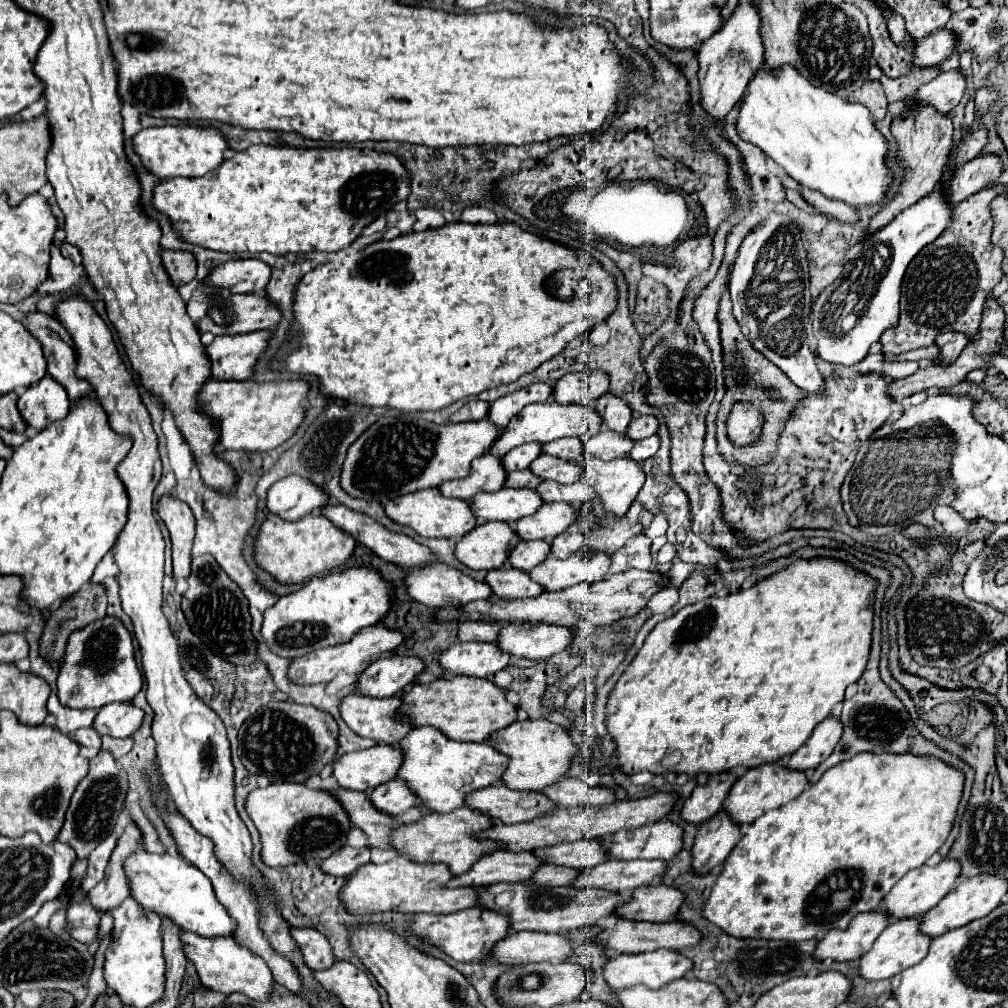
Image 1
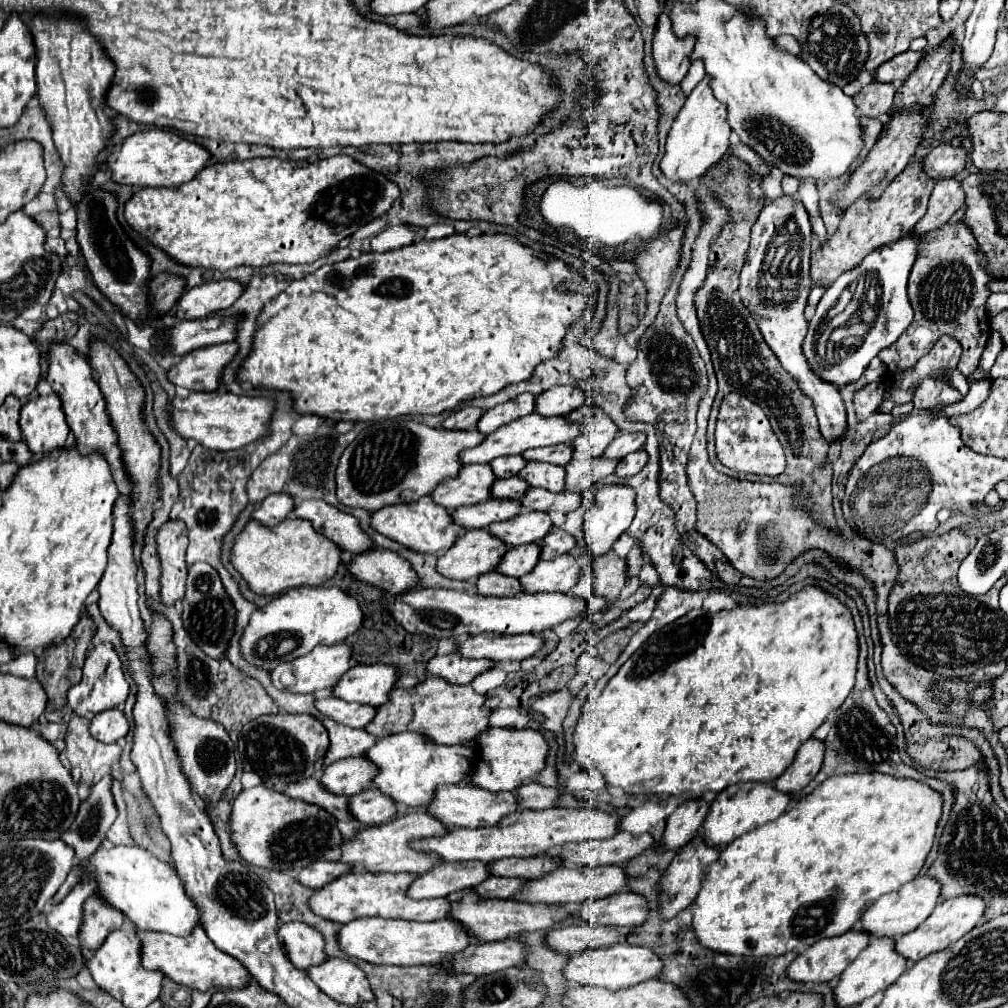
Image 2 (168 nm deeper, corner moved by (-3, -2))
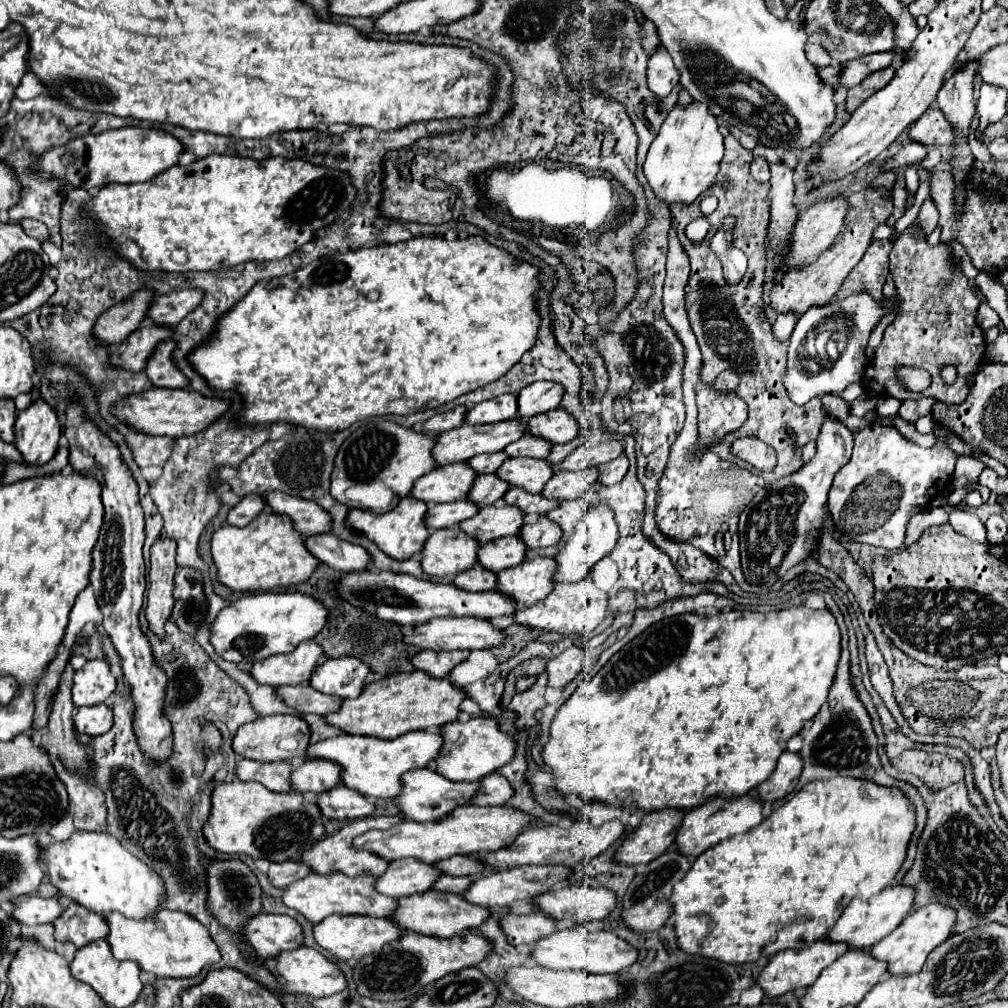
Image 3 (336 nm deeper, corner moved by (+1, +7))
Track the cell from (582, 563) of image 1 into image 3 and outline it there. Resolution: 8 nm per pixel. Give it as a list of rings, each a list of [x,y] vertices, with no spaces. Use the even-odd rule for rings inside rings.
[[[548,557],[526,559],[518,567],[504,569],[496,575],[496,591],[514,599],[520,607],[532,607],[552,591],[554,567],[556,561]]]

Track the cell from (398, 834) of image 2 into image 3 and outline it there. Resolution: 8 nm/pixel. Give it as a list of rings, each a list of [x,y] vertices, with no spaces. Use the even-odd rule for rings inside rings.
[[[364,817],[364,819],[356,819],[350,821],[348,825],[344,825],[342,829],[338,829],[332,835],[326,835],[322,841],[318,841],[310,851],[304,851],[300,857],[300,863],[308,865],[314,873],[320,875],[328,875],[328,873],[344,873],[348,877],[358,877],[358,875],[376,875],[384,871],[384,865],[388,865],[388,861],[380,861],[380,857],[372,857],[372,853],[364,853],[358,849],[352,849],[352,839],[362,835],[362,829],[384,829],[390,827],[392,823],[400,823],[402,817]]]

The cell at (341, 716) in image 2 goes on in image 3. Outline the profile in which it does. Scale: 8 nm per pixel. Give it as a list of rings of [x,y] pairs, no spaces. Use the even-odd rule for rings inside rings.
[[[300,683],[296,687],[282,685],[282,687],[276,687],[274,691],[296,713],[328,715],[328,713],[334,713],[336,709],[340,709],[340,703],[342,703],[342,699],[328,697],[326,693],[312,689],[308,683]]]

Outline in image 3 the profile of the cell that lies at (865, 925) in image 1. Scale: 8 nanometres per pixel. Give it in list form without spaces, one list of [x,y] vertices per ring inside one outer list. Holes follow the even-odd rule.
[[[826,939],[816,941],[816,943],[812,943],[812,945],[804,947],[804,949],[784,949],[784,951],[780,951],[780,953],[776,953],[776,955],[768,961],[768,965],[760,971],[760,975],[758,975],[758,979],[756,979],[756,985],[758,985],[758,987],[764,991],[764,995],[770,997],[770,999],[782,997],[782,995],[788,993],[788,991],[796,991],[796,989],[802,989],[802,987],[812,985],[812,983],[818,979],[820,971],[826,969],[832,961],[836,961],[836,959],[838,959],[840,955],[844,955],[846,951],[848,951],[848,945],[844,945],[844,943],[830,943],[830,941],[826,941]]]

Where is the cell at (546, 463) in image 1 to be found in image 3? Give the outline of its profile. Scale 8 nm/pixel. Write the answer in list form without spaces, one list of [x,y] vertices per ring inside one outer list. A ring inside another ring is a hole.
[[[522,457],[522,459],[506,459],[496,475],[514,485],[520,487],[528,493],[540,493],[542,485],[554,475],[552,465],[546,459],[530,459],[530,457]]]

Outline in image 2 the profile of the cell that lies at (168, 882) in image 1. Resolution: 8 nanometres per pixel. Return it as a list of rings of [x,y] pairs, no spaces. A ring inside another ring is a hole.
[[[112,846],[98,848],[86,862],[86,874],[94,874],[98,890],[108,904],[122,910],[138,930],[168,932],[174,936],[188,936],[200,924],[200,908],[186,894],[184,882],[176,874],[174,866],[158,860],[140,846]]]

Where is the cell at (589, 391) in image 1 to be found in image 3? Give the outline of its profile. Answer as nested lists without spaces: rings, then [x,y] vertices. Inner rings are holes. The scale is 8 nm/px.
[[[536,381],[518,393],[518,417],[528,419],[560,407],[564,387],[550,381]]]

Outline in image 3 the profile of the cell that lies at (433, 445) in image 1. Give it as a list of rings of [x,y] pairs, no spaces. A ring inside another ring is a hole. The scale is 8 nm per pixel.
[[[366,419],[350,433],[336,455],[330,495],[350,509],[374,513],[392,511],[404,495],[410,495],[414,481],[436,467],[436,461],[432,461],[432,445],[432,435],[404,429],[394,421]]]

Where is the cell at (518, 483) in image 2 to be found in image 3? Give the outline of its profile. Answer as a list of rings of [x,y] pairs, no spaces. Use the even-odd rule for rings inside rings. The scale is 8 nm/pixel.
[[[494,473],[478,475],[466,499],[478,507],[486,507],[486,505],[492,505],[496,499],[500,499],[508,491],[508,487],[510,485],[504,485],[504,481],[500,481]]]

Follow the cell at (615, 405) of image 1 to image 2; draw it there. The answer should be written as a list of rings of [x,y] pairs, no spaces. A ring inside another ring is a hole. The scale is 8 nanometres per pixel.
[[[582,406],[578,412],[582,414],[580,424],[584,430],[582,436],[578,436],[572,444],[574,452],[602,456],[602,452],[618,434],[616,422],[600,406]]]

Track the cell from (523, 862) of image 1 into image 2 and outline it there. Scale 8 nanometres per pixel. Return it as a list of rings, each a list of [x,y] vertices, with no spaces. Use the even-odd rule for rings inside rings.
[[[448,862],[432,868],[430,872],[416,876],[408,896],[414,900],[422,898],[444,898],[462,888],[474,888],[492,876],[486,862]]]

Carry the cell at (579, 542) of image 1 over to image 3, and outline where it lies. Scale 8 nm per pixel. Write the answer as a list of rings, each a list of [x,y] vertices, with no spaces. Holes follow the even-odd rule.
[[[544,515],[538,517],[534,523],[524,523],[520,529],[520,539],[526,543],[528,549],[556,545],[560,537],[562,537],[562,529]]]

